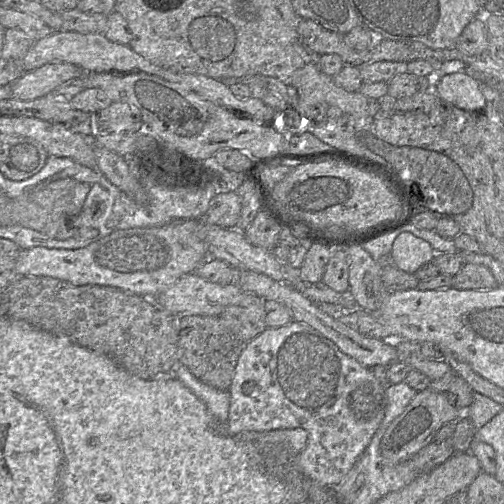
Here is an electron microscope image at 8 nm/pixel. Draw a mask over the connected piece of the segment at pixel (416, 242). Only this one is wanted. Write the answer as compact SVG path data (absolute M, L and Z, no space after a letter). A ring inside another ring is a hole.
M400 233L393 242L390 262L398 269L415 274L423 265L433 262L436 252L427 241L412 233Z

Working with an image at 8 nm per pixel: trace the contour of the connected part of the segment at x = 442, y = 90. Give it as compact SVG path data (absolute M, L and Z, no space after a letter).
M455 72L436 81L436 92L444 101L472 112L483 112L486 100L481 84L470 72Z

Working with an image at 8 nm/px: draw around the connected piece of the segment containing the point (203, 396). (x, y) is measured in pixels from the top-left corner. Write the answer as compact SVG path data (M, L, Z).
M177 364L170 376L173 376L192 391L220 422L227 422L230 408L228 390L213 388L197 379L187 367Z

